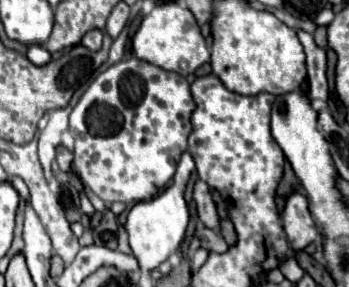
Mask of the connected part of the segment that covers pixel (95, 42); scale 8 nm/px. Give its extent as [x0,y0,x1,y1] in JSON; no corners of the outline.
[82,29,102,51]

